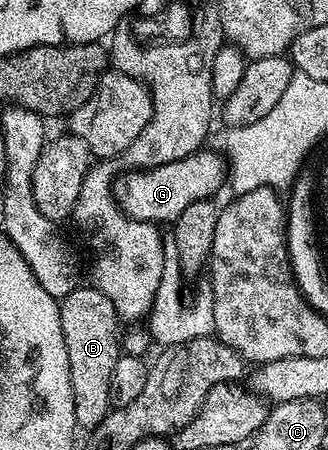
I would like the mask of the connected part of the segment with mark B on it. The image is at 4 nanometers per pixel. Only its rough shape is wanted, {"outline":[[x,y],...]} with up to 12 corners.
{"outline":[[83,284],[61,299],[74,420],[110,413],[120,319]]}

